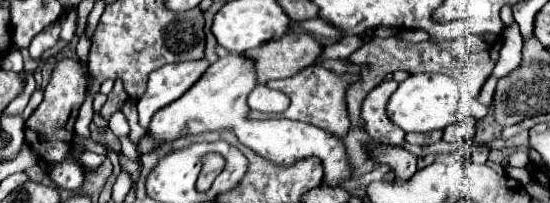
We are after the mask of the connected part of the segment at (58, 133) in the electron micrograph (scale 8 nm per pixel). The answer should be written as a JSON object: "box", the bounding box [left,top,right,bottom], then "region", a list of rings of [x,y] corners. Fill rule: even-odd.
{"box":[25,58,87,172],"region":[[[61,58],[57,60],[49,84],[45,86],[45,98],[37,106],[37,110],[29,116],[25,122],[25,142],[33,150],[35,156],[39,156],[39,138],[45,140],[43,144],[43,162],[45,162],[45,172],[51,170],[57,162],[63,162],[71,150],[71,140],[73,140],[73,124],[77,120],[79,108],[85,102],[85,90],[87,90],[87,72],[85,64],[79,58]]]}

